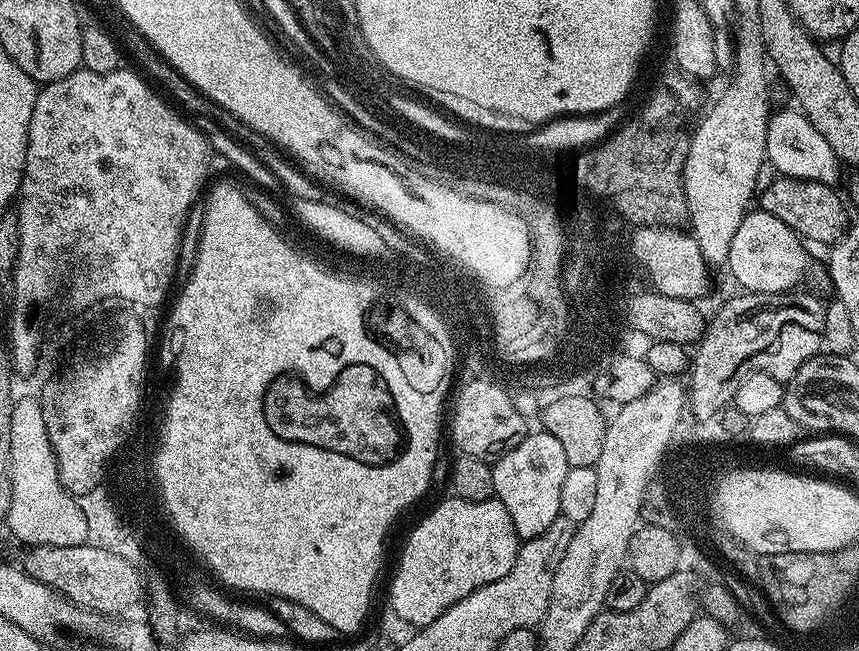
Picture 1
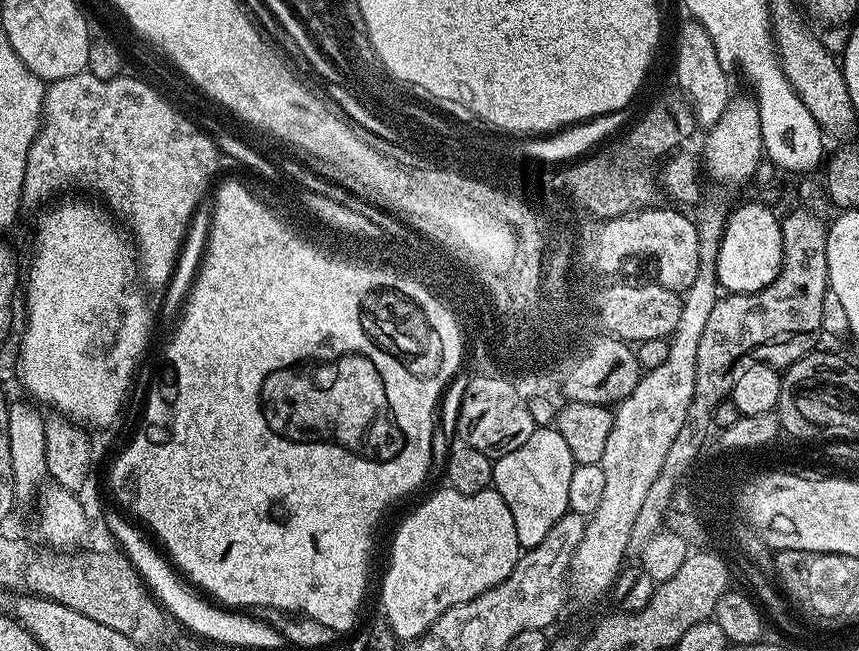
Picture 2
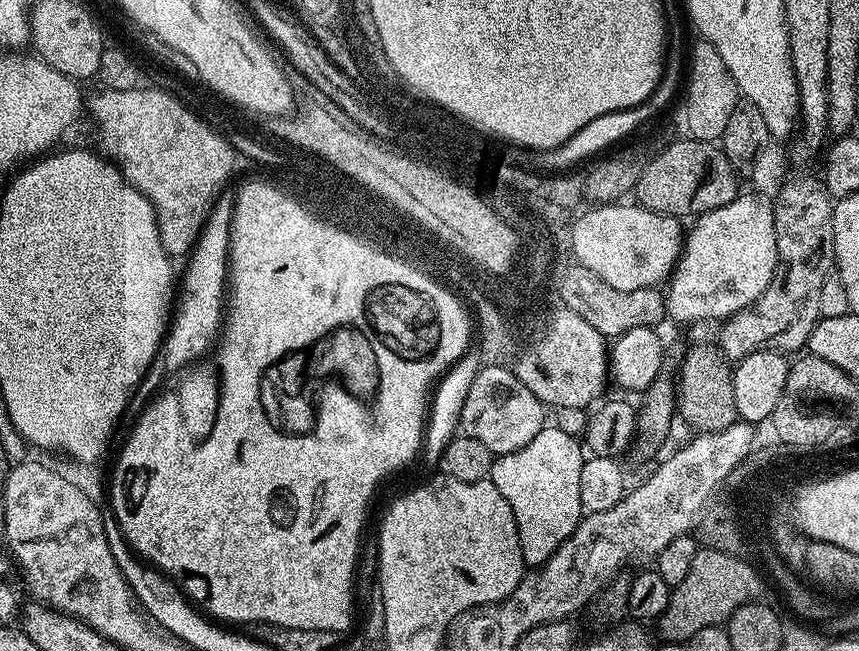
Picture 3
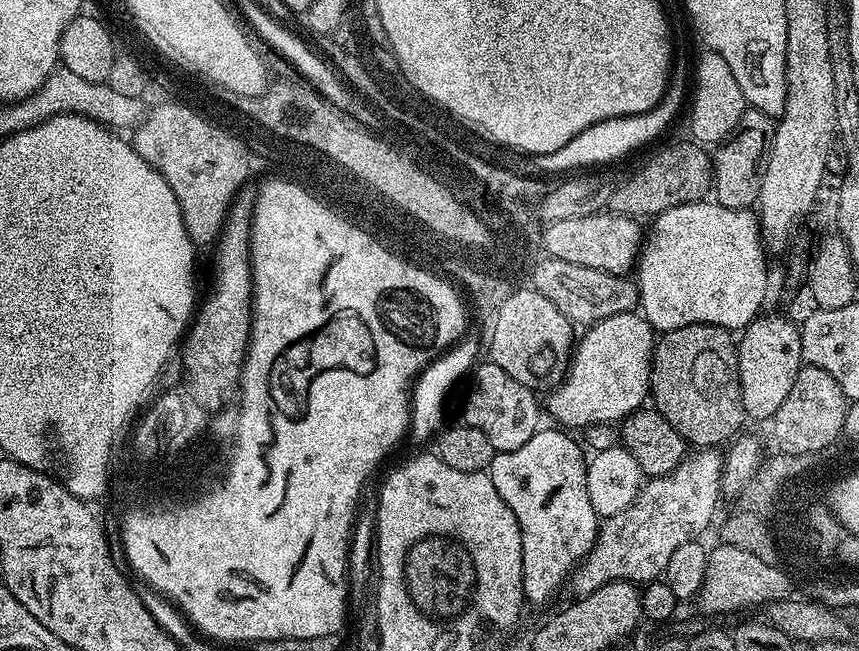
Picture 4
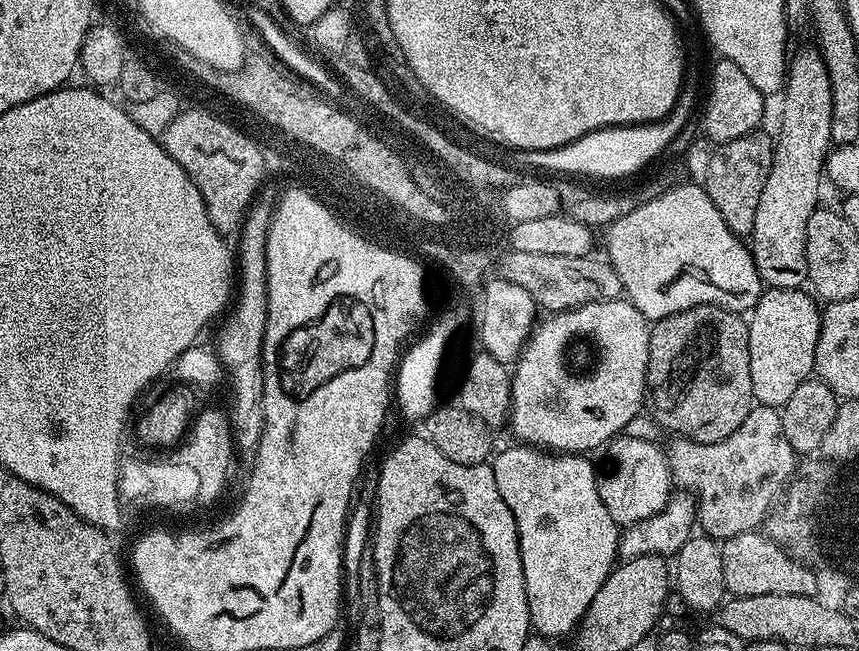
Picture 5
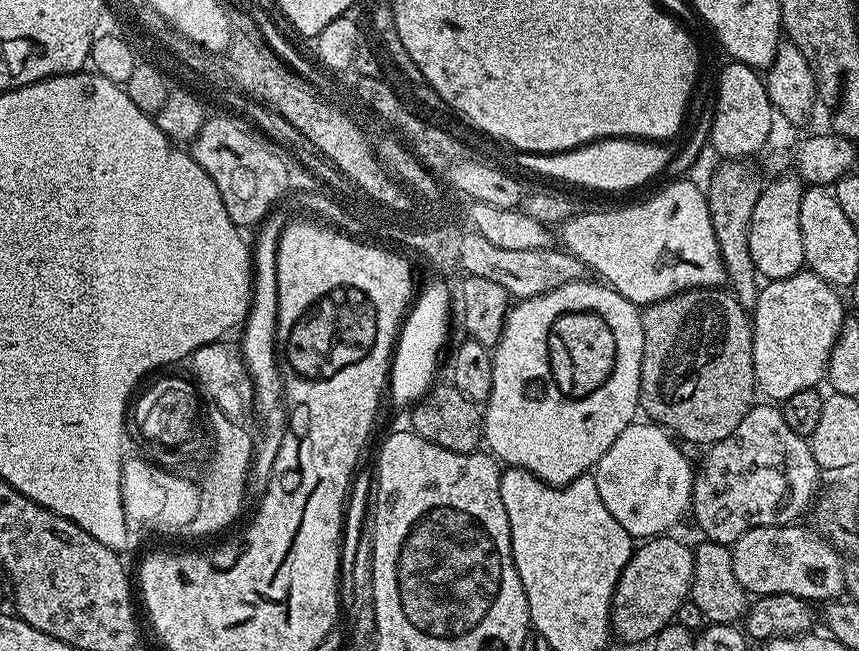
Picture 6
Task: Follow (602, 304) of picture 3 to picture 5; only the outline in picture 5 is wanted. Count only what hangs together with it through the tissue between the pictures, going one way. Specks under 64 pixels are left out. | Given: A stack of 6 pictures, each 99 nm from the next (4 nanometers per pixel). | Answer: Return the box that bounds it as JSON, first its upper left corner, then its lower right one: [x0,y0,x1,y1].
[499,250,624,314]

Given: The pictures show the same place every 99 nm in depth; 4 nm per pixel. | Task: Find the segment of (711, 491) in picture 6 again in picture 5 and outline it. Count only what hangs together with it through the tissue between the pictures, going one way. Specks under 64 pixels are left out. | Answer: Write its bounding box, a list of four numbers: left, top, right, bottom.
[666,407,798,542]

